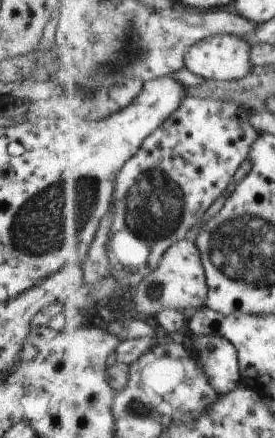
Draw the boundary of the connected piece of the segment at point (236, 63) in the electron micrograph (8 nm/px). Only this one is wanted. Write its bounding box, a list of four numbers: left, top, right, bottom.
[187,34,255,82]

